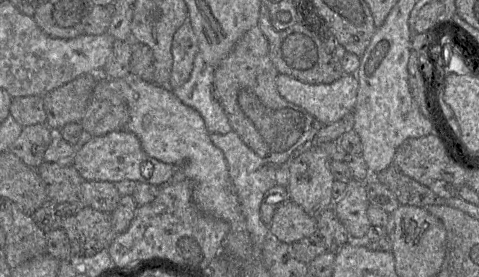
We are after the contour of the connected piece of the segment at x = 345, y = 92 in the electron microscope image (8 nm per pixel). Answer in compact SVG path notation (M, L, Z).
M279 73L276 78L276 86L279 94L286 101L303 108L322 125L327 125L346 118L352 113L359 83L355 74L344 74L331 84L311 85Z

